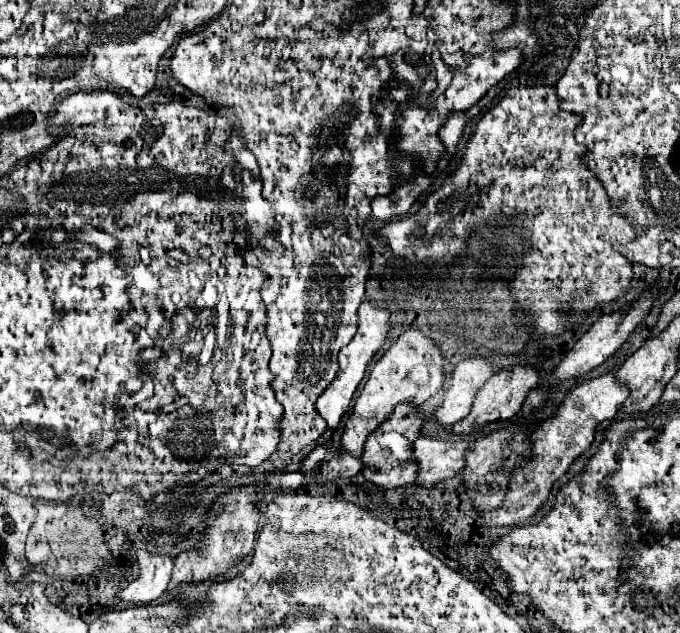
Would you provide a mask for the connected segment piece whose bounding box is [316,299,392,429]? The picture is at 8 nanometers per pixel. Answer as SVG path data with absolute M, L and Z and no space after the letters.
M362 301L362 305L358 307L358 333L354 335L354 339L338 353L338 361L340 361L340 373L338 377L328 385L328 389L322 393L322 397L318 397L316 401L316 409L318 413L322 413L322 417L328 421L328 427L336 427L340 417L350 409L350 401L352 395L356 391L356 387L360 385L360 381L364 379L366 373L366 365L372 361L372 357L376 355L376 351L384 345L384 341L388 339L388 331L390 331L390 311L388 309L380 309L374 307L372 301Z

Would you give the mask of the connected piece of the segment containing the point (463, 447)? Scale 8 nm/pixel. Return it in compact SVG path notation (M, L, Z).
M418 437L414 441L414 455L420 461L416 485L432 487L434 483L454 477L466 465L466 457L470 451L468 441L444 441L440 437Z

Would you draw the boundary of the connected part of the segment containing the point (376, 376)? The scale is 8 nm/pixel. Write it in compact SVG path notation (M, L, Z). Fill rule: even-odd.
M410 327L406 329L396 343L392 343L392 347L382 355L382 359L374 365L360 397L356 399L354 411L348 417L346 423L346 431L342 437L342 447L360 457L362 455L362 447L368 439L370 433L374 433L374 429L392 415L394 407L398 403L404 401L414 401L414 405L422 405L426 399L430 399L432 395L436 395L442 385L444 385L444 365L442 365L442 349L440 343L434 341L432 337L426 337L422 331Z

